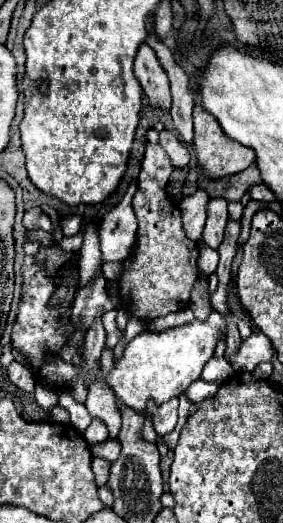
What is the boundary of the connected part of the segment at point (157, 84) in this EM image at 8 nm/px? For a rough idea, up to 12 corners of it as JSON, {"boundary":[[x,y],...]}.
{"boundary":[[148,43],[134,75],[152,105],[170,109],[168,75]]}

